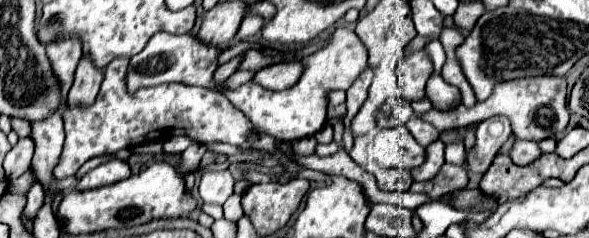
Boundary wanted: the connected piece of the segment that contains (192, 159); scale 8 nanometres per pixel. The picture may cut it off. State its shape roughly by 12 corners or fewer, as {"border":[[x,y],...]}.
{"border":[[193,144],[183,152],[181,176],[195,170],[207,146]]}

